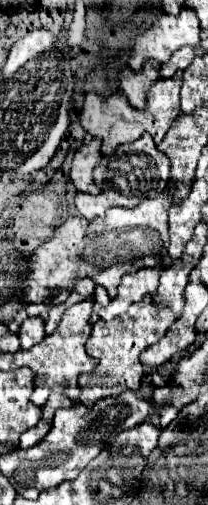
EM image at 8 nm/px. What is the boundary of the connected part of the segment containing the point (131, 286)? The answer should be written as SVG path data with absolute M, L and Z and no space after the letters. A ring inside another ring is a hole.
M159 266L141 268L135 274L123 276L123 282L119 284L119 294L113 298L109 308L99 312L99 316L101 318L113 318L119 312L127 310L129 304L143 300L145 294L155 294L155 290L159 286L159 272L157 270L159 270Z

